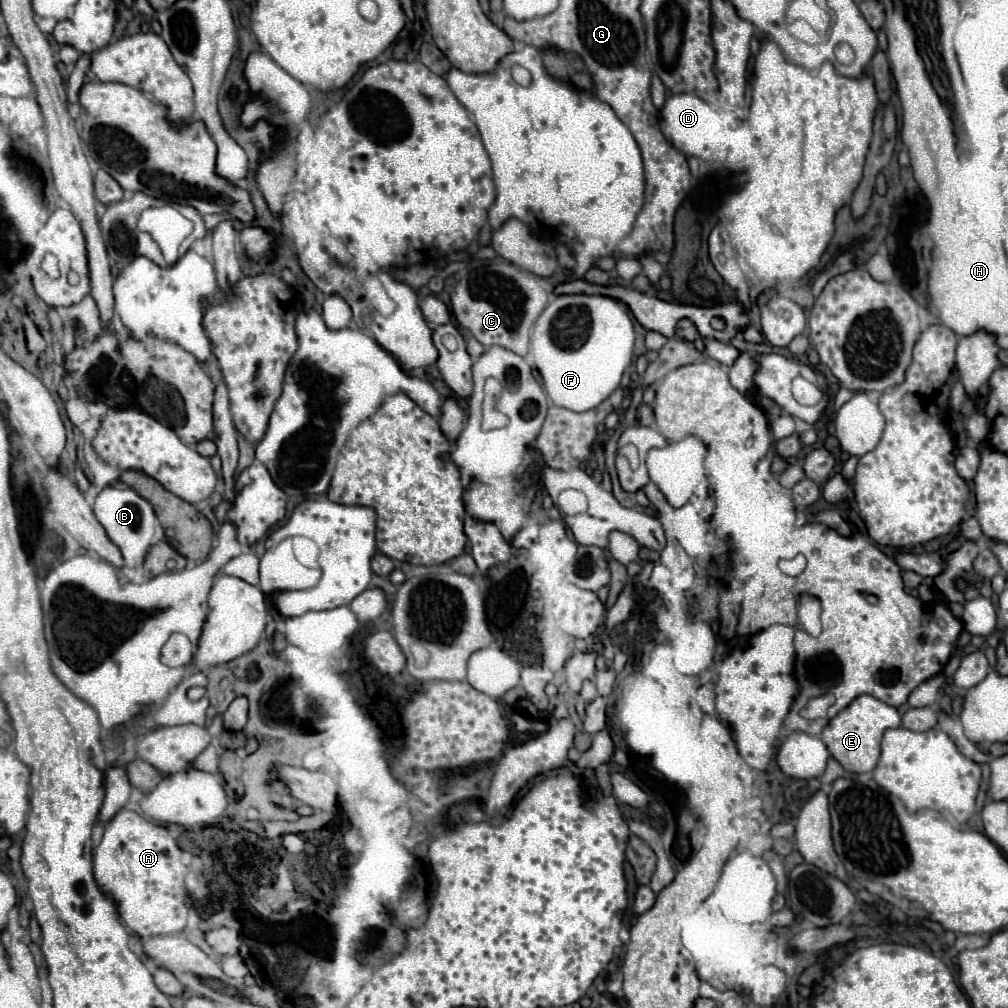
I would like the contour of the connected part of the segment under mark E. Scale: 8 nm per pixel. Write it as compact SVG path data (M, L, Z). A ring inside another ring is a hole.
M859 695L853 699L839 715L835 715L821 733L829 753L843 765L849 773L869 773L875 769L881 755L881 739L885 729L901 727L901 715L895 707L871 697Z

